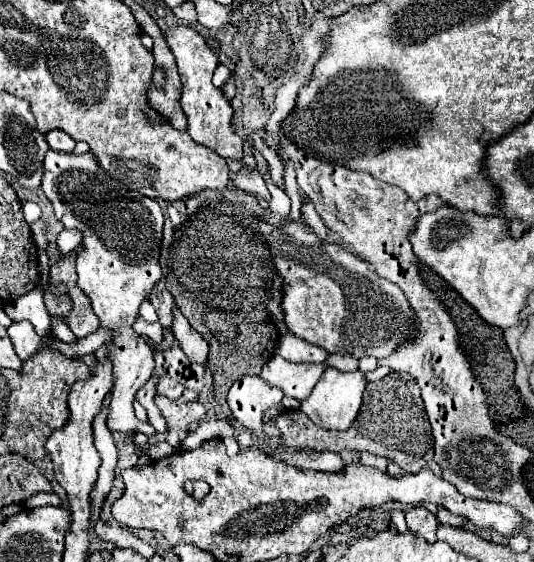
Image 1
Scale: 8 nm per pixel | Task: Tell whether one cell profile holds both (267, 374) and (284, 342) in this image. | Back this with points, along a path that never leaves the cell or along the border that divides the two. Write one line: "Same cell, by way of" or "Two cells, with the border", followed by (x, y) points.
Two cells, with the border (276, 354), (283, 357), (283, 359), (295, 363), (301, 362), (326, 364)

